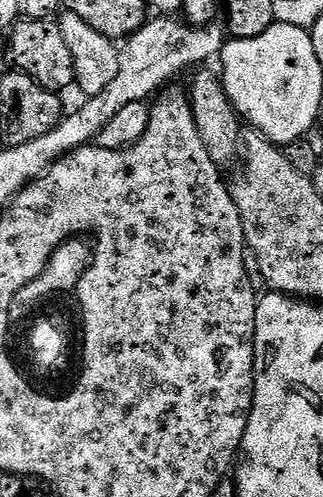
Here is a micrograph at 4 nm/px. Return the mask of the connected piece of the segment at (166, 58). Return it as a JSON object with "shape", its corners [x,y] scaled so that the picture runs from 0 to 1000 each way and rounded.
{"shape":[[[492,34],[486,38],[492,38],[492,40],[483,42],[480,54],[471,54],[471,50],[452,50],[452,52],[440,54],[437,60],[430,60],[421,70],[393,78],[384,85],[384,91],[372,97],[372,103],[365,109],[362,151],[356,157],[347,159],[344,169],[331,171],[328,181],[337,183],[337,187],[344,187],[344,191],[350,191],[350,195],[356,195],[356,199],[362,199],[362,203],[368,203],[368,215],[375,219],[381,219],[381,215],[387,215],[387,211],[399,211],[399,207],[406,207],[406,205],[424,205],[424,203],[446,205],[449,201],[458,201],[461,199],[458,193],[489,175],[492,167],[511,165],[533,151],[536,135],[554,133],[557,127],[622,127],[622,129],[610,129],[610,131],[644,129],[635,125],[641,125],[644,119],[656,115],[656,111],[659,111],[659,117],[681,113],[684,99],[687,99],[687,95],[697,93],[697,89],[703,85],[700,56],[693,52],[687,52],[687,48],[681,44],[672,44],[672,42],[644,46],[638,54],[625,54],[619,58],[588,58],[582,52],[573,52],[576,54],[573,56],[573,54],[557,54],[557,50],[548,46],[533,46],[529,40],[536,40],[536,38],[523,36],[523,34]]]}

